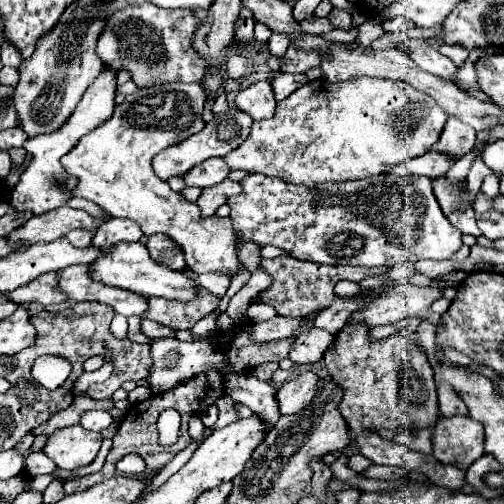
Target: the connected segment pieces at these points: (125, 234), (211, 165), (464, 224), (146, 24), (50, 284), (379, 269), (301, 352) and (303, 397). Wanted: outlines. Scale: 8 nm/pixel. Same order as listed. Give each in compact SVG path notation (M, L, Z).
M110 218L96 230L92 242L98 248L108 248L108 246L114 246L116 242L138 242L140 236L142 236L142 230L140 226L136 226L136 222Z
M208 158L200 166L194 166L188 170L182 178L186 186L198 186L198 188L208 188L218 182L222 182L228 176L228 168L224 166L222 158Z
M444 176L436 178L432 182L434 186L434 196L438 200L438 204L442 206L442 212L446 214L446 218L450 220L450 224L454 228L458 228L462 234L472 234L472 236L480 236L480 228L476 226L476 216L474 216L474 208L470 204L470 200L464 194L464 184L460 186L450 186L446 182Z
M132 4L112 14L98 36L96 54L112 70L128 70L140 88L166 82L200 82L208 72L208 58L194 50L192 38L204 24L190 8L160 8L156 4Z
M46 272L38 276L36 280L28 282L26 286L20 286L18 290L12 290L6 294L16 304L28 304L28 302L40 302L44 306L54 302L64 302L64 292L56 286L56 272Z
M282 254L274 260L262 260L260 268L272 278L270 288L266 288L264 292L260 292L258 300L262 304L268 304L272 308L276 308L278 314L284 316L308 316L316 310L328 308L332 298L334 298L334 284L338 280L354 280L360 282L368 276L386 276L390 272L388 266L376 266L376 268L368 268L368 266L324 266L324 264L312 264L312 262L302 262L296 260L288 254Z
M312 326L308 332L300 334L292 348L290 348L290 360L294 360L296 364L314 364L318 362L324 352L330 348L334 336L322 328Z
M312 370L300 372L296 378L284 382L280 386L282 390L278 390L280 414L296 414L302 408L306 408L312 402L318 386L320 386L320 378Z

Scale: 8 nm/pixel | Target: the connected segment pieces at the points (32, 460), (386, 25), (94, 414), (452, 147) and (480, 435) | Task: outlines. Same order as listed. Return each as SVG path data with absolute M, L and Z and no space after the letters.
M28 454L26 458L26 472L28 476L38 476L38 474L52 474L56 470L56 464L44 454Z
M398 16L398 18L392 18L392 20L386 20L382 22L382 28L384 32L404 32L408 28L414 28L416 24L410 20L410 18L404 18L404 16Z
M90 410L90 412L84 412L80 418L80 426L84 426L86 430L94 430L94 432L102 432L110 424L112 424L112 416L104 410Z
M448 118L440 140L430 148L430 152L448 154L454 160L460 160L472 150L472 140L476 140L476 130L458 118Z
M470 416L440 418L432 436L434 458L466 470L484 454L484 428Z

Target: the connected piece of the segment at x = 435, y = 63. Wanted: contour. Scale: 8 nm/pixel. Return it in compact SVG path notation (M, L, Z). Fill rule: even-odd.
M418 48L410 52L410 58L426 72L432 72L436 76L440 76L446 82L456 82L456 66L450 58L442 56L438 50L432 48Z

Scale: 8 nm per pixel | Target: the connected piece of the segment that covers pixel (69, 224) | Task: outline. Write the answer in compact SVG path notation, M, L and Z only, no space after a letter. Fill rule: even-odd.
M62 206L50 210L44 216L32 216L20 228L10 232L6 240L14 250L26 250L36 242L54 242L58 238L64 238L74 228L88 228L94 232L98 226L100 222L88 216L84 210Z

